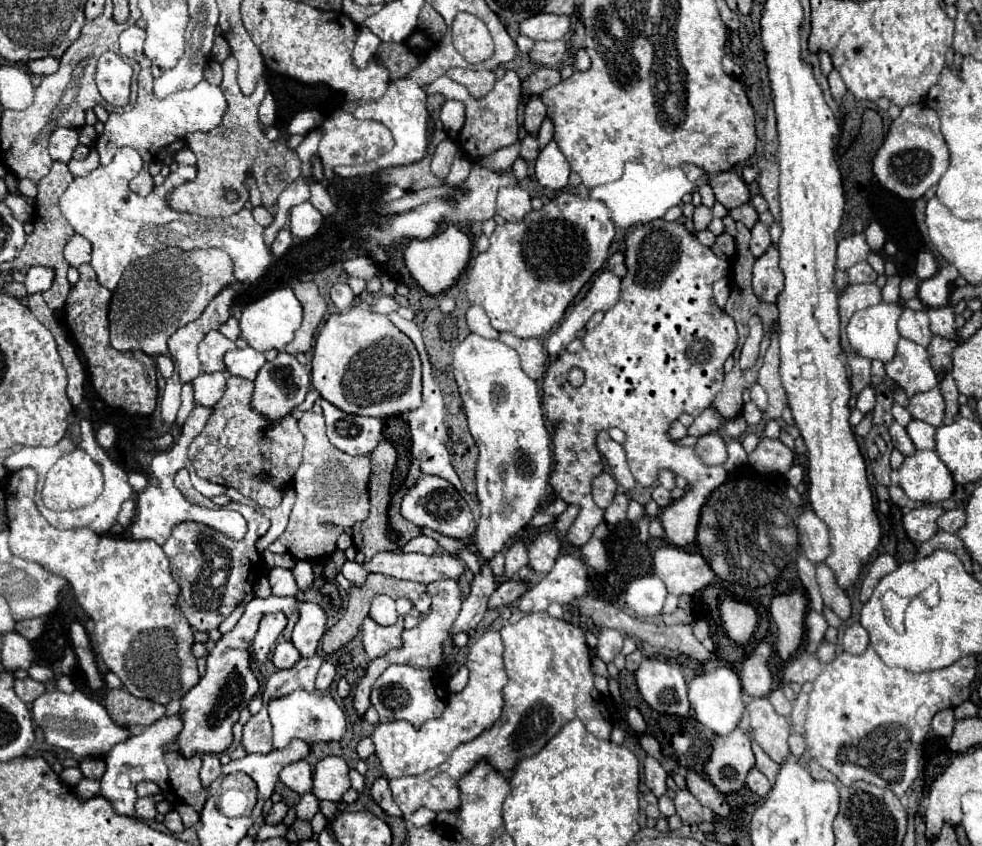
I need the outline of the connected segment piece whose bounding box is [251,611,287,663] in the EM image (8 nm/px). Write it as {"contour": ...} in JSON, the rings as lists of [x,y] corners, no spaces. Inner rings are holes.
{"contour":[[[271,613],[271,615],[265,615],[259,623],[259,631],[253,639],[253,645],[251,645],[251,653],[255,655],[257,661],[263,663],[263,651],[271,651],[271,647],[277,643],[277,639],[281,637],[283,629],[287,625],[287,615],[285,613]]]}

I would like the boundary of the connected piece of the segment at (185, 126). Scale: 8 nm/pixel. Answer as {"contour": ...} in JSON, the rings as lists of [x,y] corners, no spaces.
{"contour":[[[143,18],[135,23],[134,26],[129,27],[127,31],[123,31],[119,35],[119,49],[125,57],[131,57],[141,65],[141,71],[139,71],[139,77],[137,77],[139,79],[137,105],[129,113],[111,113],[109,115],[109,121],[105,123],[103,135],[101,135],[101,139],[97,139],[97,149],[99,149],[99,155],[101,155],[101,165],[107,165],[113,159],[115,149],[133,147],[143,157],[144,166],[141,173],[135,179],[131,179],[129,187],[131,187],[131,191],[135,191],[139,195],[147,195],[155,187],[153,177],[149,175],[148,166],[154,156],[157,155],[157,151],[167,147],[173,141],[183,139],[183,135],[187,135],[187,133],[215,129],[221,123],[221,115],[227,109],[227,101],[225,101],[223,91],[217,85],[207,83],[205,79],[199,85],[195,85],[193,89],[177,91],[177,93],[171,93],[163,99],[155,97],[153,89],[149,87],[149,77],[153,77],[151,71],[149,71],[151,61],[143,55],[143,41],[146,39],[147,31],[145,31],[145,27],[147,27],[147,23]]]}

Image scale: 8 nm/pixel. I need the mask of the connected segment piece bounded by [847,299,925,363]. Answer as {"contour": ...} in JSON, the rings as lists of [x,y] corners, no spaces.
{"contour":[[[909,299],[905,303],[879,303],[879,305],[873,305],[873,307],[867,307],[863,311],[857,311],[849,325],[847,325],[847,337],[849,337],[849,343],[851,347],[867,357],[867,359],[879,359],[883,363],[889,363],[893,357],[895,357],[895,351],[897,351],[897,341],[899,341],[899,333],[897,333],[897,319],[899,315],[905,311],[905,309],[923,309],[925,305],[919,301],[919,299]]]}

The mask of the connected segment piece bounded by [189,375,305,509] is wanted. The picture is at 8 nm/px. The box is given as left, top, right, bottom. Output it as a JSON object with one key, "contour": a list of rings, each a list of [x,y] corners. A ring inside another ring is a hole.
{"contour":[[[227,375],[227,391],[213,407],[213,413],[209,415],[203,433],[191,441],[189,459],[201,479],[233,487],[241,495],[253,499],[263,509],[277,507],[283,499],[281,485],[293,479],[293,473],[301,463],[305,439],[297,427],[295,417],[285,417],[275,425],[267,425],[267,421],[251,409],[251,393],[253,381]],[[261,473],[271,473],[271,479],[261,481]]]}

